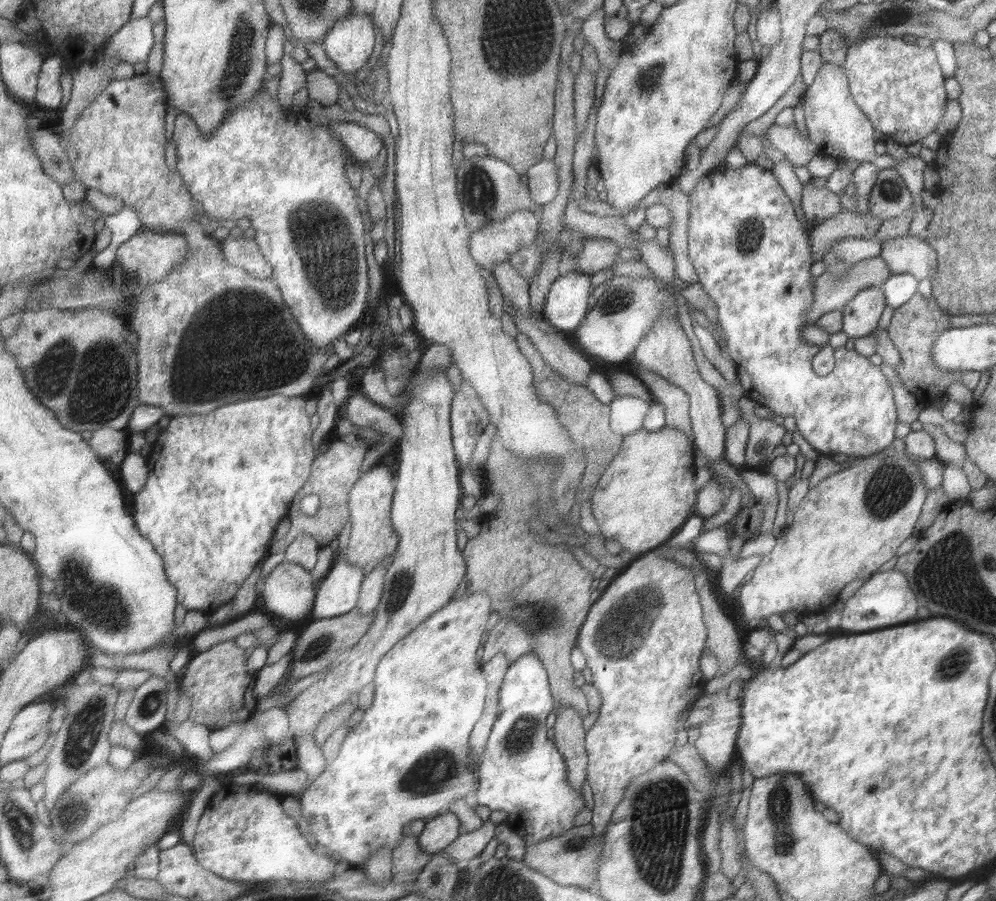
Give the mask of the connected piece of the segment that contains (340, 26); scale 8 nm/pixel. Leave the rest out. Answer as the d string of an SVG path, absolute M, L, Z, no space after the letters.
M354 15L340 20L324 40L329 58L348 75L370 64L378 46L380 26L372 15Z

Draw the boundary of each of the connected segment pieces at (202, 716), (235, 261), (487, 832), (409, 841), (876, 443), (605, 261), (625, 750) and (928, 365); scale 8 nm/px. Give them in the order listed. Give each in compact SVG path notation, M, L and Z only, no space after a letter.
M234 638L220 642L203 653L198 653L189 664L187 671L184 673L183 683L181 684L182 692L188 692L193 699L193 711L191 719L206 724L211 729L222 730L232 724L251 720L257 713L259 697L256 695L256 684L258 677L248 669L248 658L246 658L246 649L238 646Z
M227 238L225 240L226 258L232 265L240 265L247 268L252 274L262 278L275 276L274 265L266 259L260 243L256 238L248 240L242 238Z
M488 820L476 831L463 832L454 844L446 848L446 854L465 871L472 864L472 860L478 858L488 848L488 844L496 838L497 825L498 823Z
M409 835L395 849L395 882L412 884L421 877L424 868L432 862L433 854L426 852L420 836Z
M754 162L732 170L726 164L716 165L710 170L696 185L690 196L690 213L688 222L688 252L692 261L695 273L697 274L697 282L702 284L702 288L706 291L705 300L712 300L718 306L718 320L724 332L727 353L731 359L737 364L739 382L742 384L743 393L751 400L759 402L761 405L768 406L777 415L782 417L794 417L797 423L797 430L812 445L819 454L824 456L832 456L840 453L850 458L870 457L871 455L884 452L893 440L895 440L895 430L897 429L897 406L894 400L894 388L892 388L886 375L881 371L880 366L871 363L868 357L859 355L856 349L848 350L841 347L834 353L835 366L826 376L820 376L812 369L812 358L817 352L820 352L822 346L802 341L802 330L808 325L806 324L806 312L812 306L812 292L814 292L814 280L810 268L812 268L812 251L810 251L810 234L806 233L806 228L802 226L802 222L797 216L794 203L774 176L773 171L756 165Z
M608 238L588 239L584 251L580 251L580 255L574 261L578 271L593 275L618 262L619 252L619 245L614 240L608 240Z
M648 552L636 560L634 568L626 568L622 574L618 572L592 607L578 647L588 659L593 685L603 701L599 716L587 734L591 753L588 779L594 799L591 823L599 834L607 829L616 806L623 802L628 783L656 767L674 747L680 714L704 692L706 681L700 661L706 641L707 626L696 588L696 574L656 552Z
M917 292L906 304L895 309L891 323L886 329L890 340L900 351L900 366L895 369L896 375L916 399L924 401L924 406L932 406L935 400L942 400L948 385L952 381L961 380L964 373L964 371L950 372L938 368L930 354L938 335L952 327L949 317L950 314L938 306L933 296L925 297Z

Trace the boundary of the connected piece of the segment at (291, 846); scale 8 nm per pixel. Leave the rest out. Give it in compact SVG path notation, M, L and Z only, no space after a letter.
M232 782L224 785L208 804L195 837L195 852L199 861L212 872L226 879L245 883L269 883L288 880L291 884L326 883L336 878L341 864L334 856L323 849L315 849L304 832L300 830L298 820L284 806L284 795L260 788L258 785Z

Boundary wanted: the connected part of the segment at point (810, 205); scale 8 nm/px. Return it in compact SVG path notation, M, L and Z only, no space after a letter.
M814 184L802 185L801 207L805 213L807 222L819 223L842 212L840 195L830 192L828 188L816 188Z

